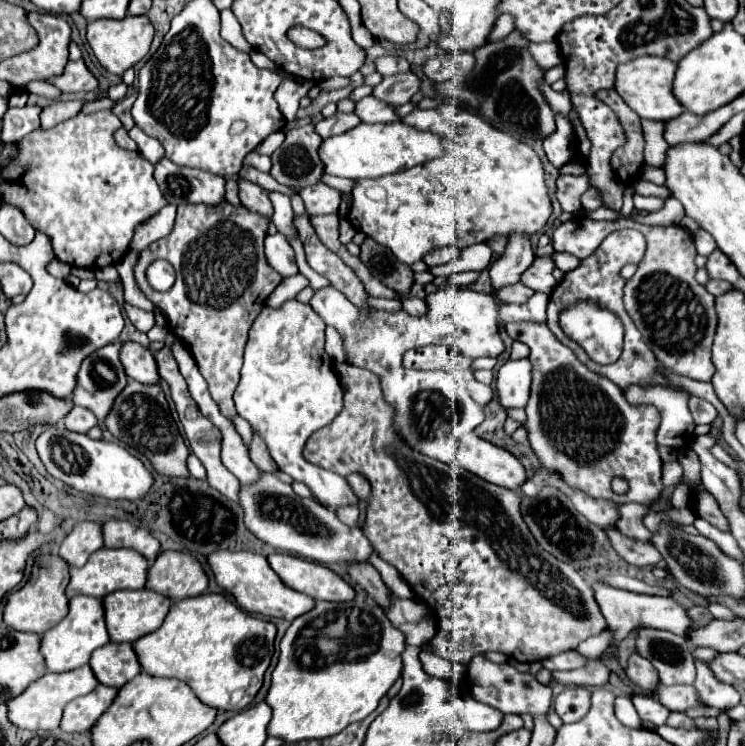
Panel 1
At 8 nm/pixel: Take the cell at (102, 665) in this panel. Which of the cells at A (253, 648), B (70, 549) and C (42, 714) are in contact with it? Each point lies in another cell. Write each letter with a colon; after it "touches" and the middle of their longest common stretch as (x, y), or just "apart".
A: touches (137, 657)
B: apart
C: touches (94, 673)

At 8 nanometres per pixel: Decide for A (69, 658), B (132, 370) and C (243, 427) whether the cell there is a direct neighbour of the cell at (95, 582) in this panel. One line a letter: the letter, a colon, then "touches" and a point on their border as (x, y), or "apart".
A: touches (87, 595)
B: apart
C: apart

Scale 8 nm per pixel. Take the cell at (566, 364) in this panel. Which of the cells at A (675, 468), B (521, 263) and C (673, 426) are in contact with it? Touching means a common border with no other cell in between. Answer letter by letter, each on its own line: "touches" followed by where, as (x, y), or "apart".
A: touches (661, 476)
B: apart
C: touches (646, 405)

